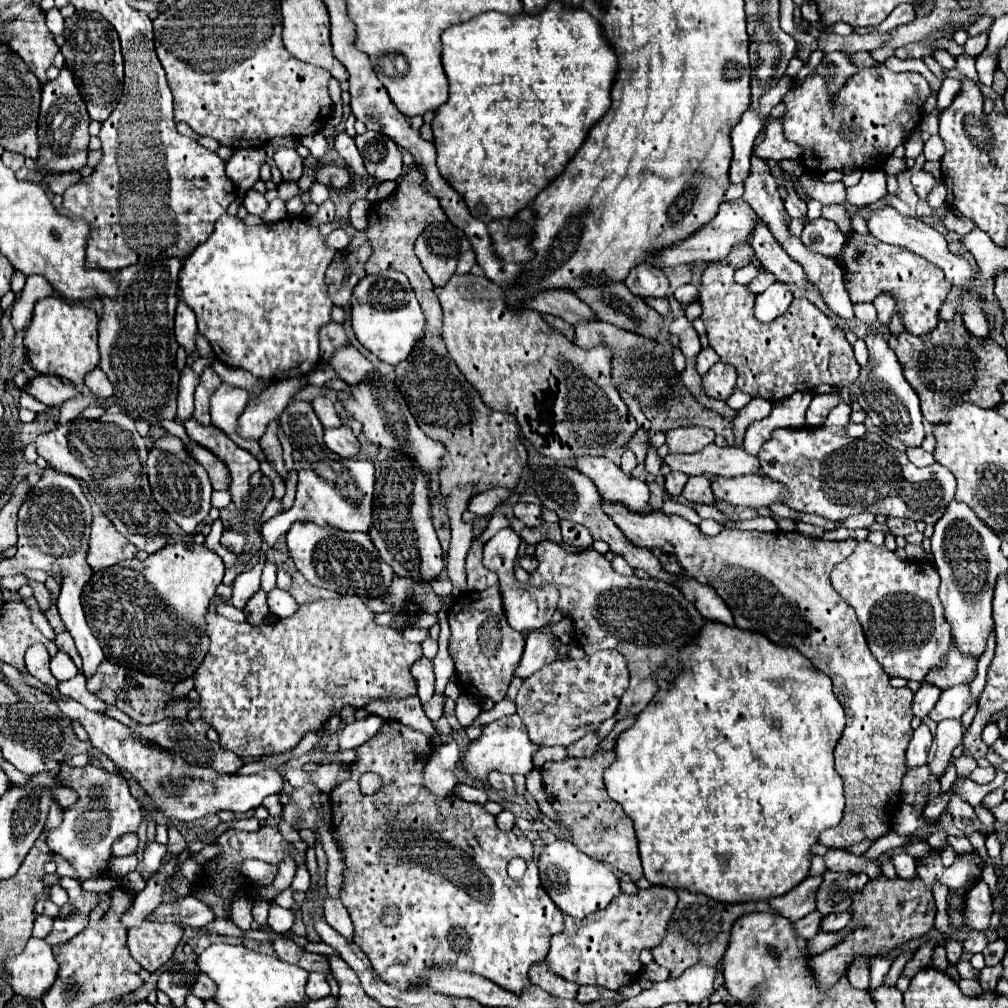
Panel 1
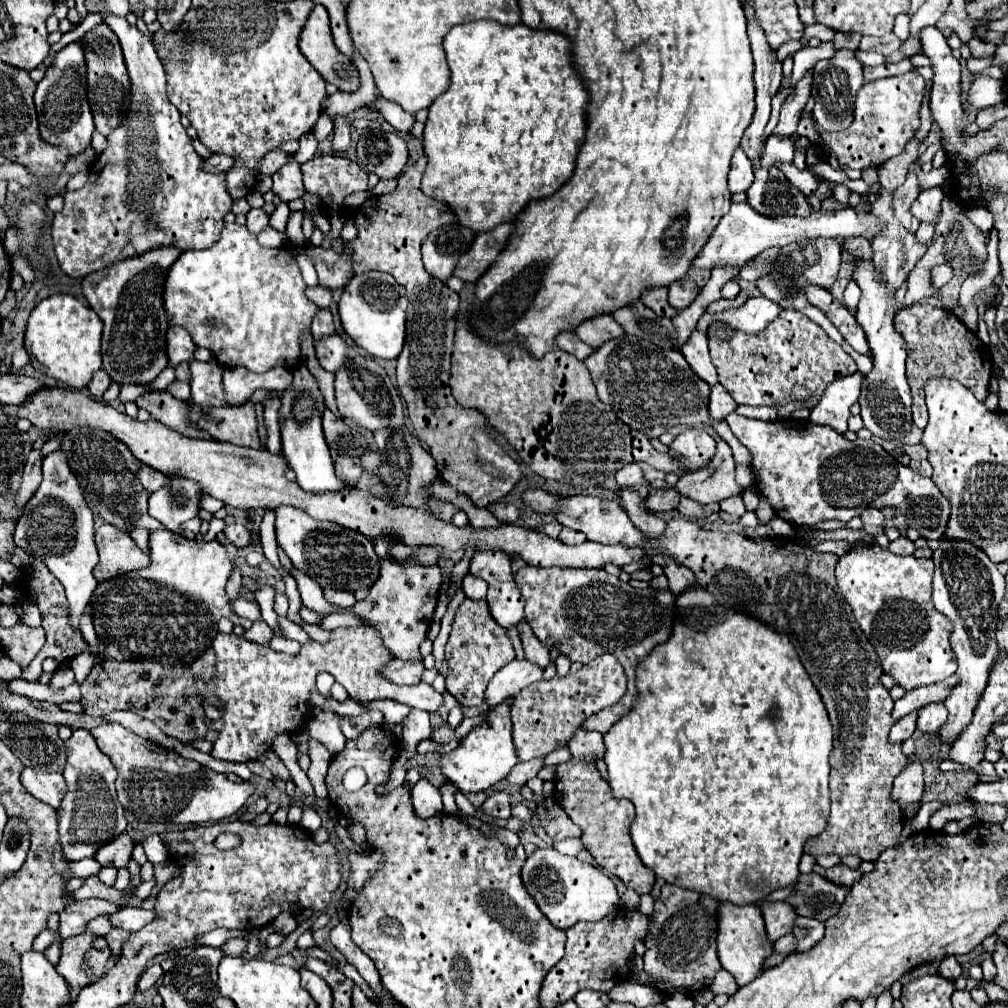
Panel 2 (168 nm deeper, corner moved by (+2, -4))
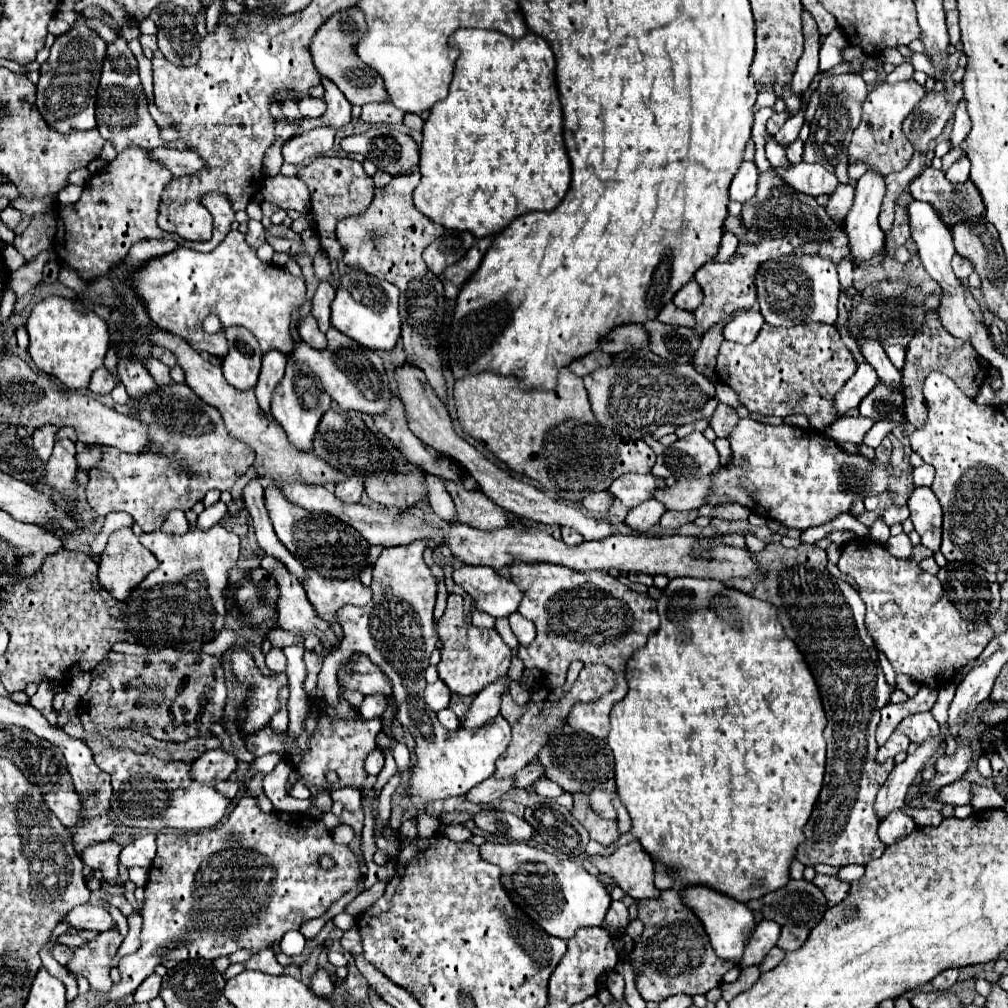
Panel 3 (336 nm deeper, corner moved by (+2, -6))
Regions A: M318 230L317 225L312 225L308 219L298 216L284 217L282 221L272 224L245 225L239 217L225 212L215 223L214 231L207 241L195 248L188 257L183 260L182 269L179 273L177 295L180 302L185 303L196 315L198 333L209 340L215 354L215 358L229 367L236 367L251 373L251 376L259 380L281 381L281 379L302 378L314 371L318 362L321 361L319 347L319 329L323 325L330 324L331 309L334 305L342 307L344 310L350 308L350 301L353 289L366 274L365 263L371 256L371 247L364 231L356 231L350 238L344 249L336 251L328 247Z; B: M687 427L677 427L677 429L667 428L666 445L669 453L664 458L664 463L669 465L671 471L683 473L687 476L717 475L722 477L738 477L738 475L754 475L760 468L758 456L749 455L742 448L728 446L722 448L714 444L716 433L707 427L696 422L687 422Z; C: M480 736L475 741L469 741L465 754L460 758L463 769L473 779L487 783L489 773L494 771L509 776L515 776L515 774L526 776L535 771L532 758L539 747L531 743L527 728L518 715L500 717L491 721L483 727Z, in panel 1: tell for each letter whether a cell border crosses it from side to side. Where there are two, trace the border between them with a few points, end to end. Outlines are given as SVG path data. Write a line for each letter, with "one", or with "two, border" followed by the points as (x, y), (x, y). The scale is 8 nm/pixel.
A: two, border (336, 251), (331, 257), (323, 277), (328, 297), (334, 304)
B: two, border (713, 444), (707, 444), (692, 453), (670, 452)
C: one

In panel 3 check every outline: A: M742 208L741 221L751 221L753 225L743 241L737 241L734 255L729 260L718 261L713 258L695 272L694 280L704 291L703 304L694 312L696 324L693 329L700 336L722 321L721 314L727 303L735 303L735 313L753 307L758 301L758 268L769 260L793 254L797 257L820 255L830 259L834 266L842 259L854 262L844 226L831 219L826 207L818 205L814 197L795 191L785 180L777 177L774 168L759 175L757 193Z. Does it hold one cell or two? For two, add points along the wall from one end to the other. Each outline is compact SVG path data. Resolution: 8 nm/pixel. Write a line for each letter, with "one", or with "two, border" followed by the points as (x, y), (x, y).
A: one

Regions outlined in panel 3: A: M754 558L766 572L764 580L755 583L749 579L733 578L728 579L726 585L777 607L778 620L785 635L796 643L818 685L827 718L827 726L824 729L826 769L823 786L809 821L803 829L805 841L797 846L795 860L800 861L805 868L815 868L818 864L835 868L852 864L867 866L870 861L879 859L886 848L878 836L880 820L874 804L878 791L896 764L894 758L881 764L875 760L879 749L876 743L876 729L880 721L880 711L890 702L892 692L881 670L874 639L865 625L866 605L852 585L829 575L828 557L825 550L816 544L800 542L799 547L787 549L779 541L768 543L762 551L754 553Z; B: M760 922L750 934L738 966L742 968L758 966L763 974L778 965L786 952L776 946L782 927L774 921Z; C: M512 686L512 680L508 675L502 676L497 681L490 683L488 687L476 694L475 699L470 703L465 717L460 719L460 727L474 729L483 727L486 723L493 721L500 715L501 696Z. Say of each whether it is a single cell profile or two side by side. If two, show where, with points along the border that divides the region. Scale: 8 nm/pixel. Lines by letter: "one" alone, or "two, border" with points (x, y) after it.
A: one
B: two, border (775, 946), (762, 958), (759, 965)
C: one

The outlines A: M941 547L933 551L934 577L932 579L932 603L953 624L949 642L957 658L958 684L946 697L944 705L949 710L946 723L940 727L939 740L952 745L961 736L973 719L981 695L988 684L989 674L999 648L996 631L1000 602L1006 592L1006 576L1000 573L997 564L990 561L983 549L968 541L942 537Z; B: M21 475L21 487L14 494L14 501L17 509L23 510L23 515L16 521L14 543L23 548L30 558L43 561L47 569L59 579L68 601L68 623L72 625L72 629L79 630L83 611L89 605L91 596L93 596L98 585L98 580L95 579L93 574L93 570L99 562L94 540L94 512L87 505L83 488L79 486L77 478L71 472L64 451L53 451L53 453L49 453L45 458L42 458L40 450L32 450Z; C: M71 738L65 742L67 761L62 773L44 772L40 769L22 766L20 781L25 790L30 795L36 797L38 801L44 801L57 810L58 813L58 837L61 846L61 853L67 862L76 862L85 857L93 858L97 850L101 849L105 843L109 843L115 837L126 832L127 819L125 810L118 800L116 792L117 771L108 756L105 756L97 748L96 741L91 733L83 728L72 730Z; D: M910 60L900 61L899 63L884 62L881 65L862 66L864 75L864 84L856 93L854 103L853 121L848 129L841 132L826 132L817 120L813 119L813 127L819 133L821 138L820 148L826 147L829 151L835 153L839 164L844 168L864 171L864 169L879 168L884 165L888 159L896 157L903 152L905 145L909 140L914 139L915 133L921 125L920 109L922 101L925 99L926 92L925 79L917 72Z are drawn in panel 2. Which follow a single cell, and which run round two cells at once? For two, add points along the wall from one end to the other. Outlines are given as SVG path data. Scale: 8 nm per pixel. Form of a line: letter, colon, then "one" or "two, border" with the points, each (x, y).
A: one
B: two, border (43, 458), (41, 461), (41, 480), (22, 509)
C: two, border (62, 773), (65, 790), (57, 810)
D: two, border (914, 71), (908, 70), (901, 74), (864, 82)

